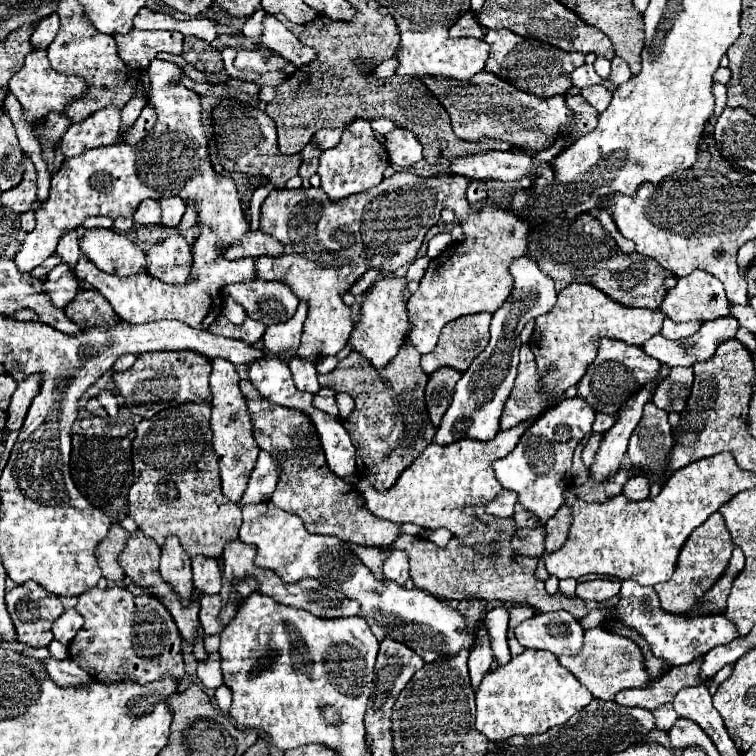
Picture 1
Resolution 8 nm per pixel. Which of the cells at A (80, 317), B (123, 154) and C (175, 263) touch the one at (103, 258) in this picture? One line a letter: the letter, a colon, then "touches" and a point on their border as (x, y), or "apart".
A: apart
B: touches (110, 273)
C: touches (146, 262)

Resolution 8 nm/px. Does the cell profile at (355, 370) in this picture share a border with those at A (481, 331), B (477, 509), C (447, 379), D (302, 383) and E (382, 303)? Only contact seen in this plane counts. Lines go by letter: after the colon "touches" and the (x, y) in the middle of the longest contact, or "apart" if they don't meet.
A: touches (421, 367)
B: touches (398, 476)
C: touches (426, 404)
D: touches (318, 381)
E: touches (370, 362)

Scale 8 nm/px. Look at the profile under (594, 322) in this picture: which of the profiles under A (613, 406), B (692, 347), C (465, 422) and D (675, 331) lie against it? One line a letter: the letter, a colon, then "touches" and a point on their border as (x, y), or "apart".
A: touches (597, 351)
B: touches (648, 339)
C: touches (550, 310)
D: touches (662, 324)

